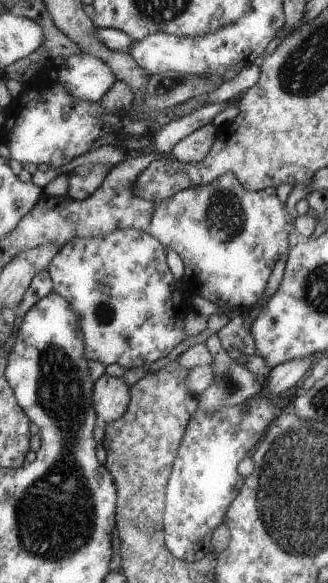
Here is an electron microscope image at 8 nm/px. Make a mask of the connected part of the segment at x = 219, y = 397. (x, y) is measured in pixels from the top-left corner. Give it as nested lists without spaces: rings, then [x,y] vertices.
[[[216,333],[208,336],[205,344],[214,359],[210,365],[215,370],[215,381],[198,395],[198,409],[212,412],[231,407],[261,392],[261,378],[228,356]]]

